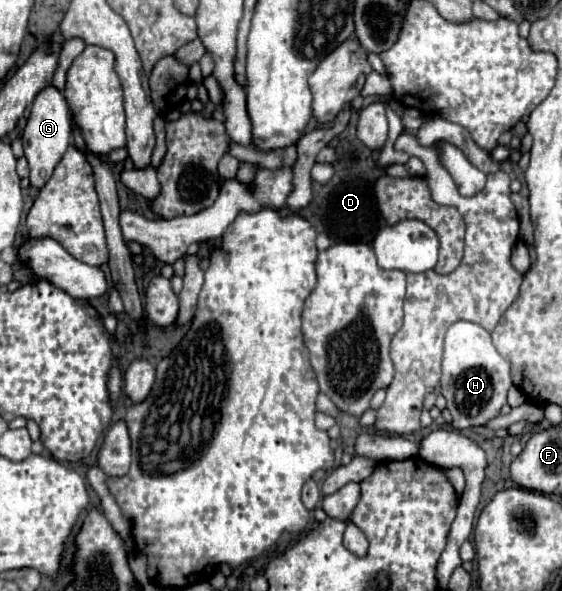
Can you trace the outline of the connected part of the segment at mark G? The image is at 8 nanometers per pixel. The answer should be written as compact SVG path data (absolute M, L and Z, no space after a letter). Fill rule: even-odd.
M46 85L34 99L32 111L28 117L28 123L22 133L22 143L24 143L24 155L30 165L30 183L34 187L44 187L48 179L54 173L56 163L60 157L66 153L70 145L70 135L72 135L72 121L70 121L70 111L64 95L54 87Z

